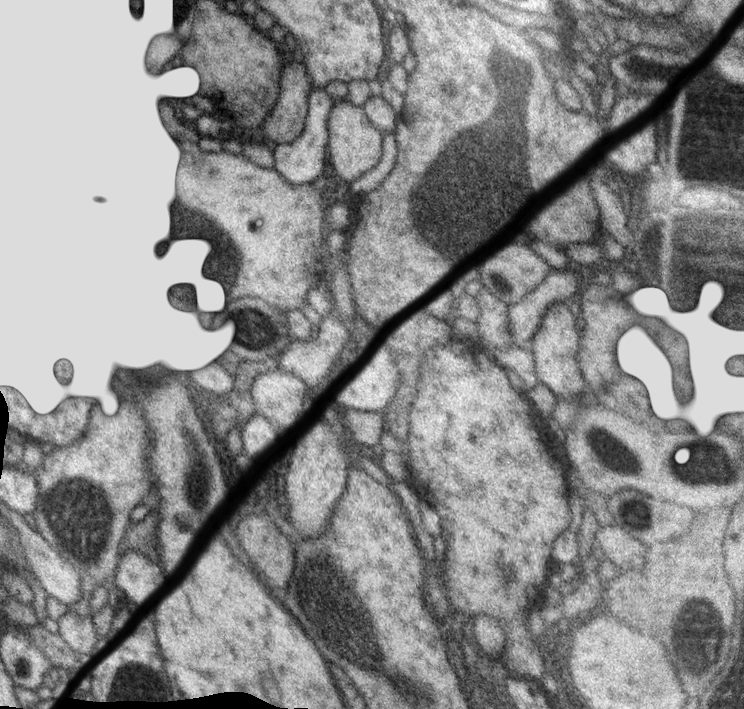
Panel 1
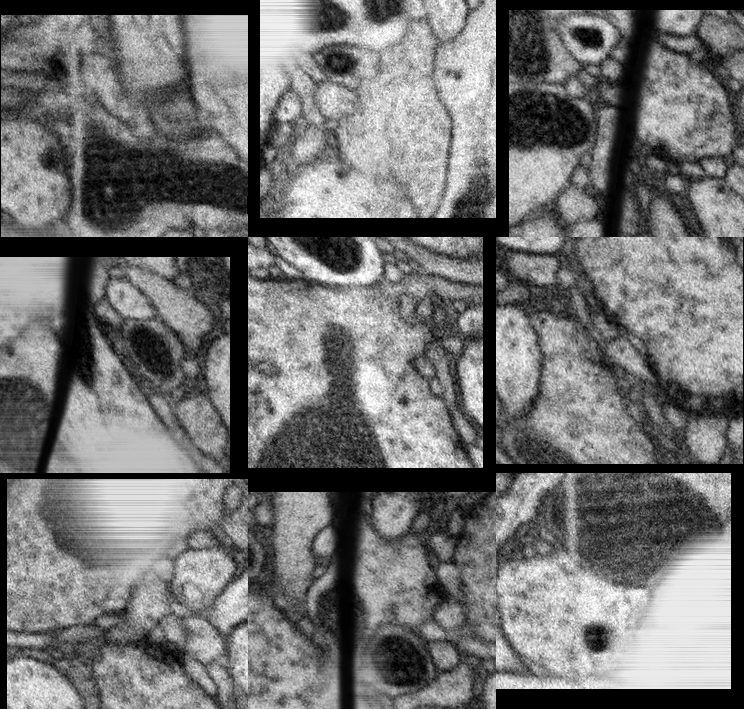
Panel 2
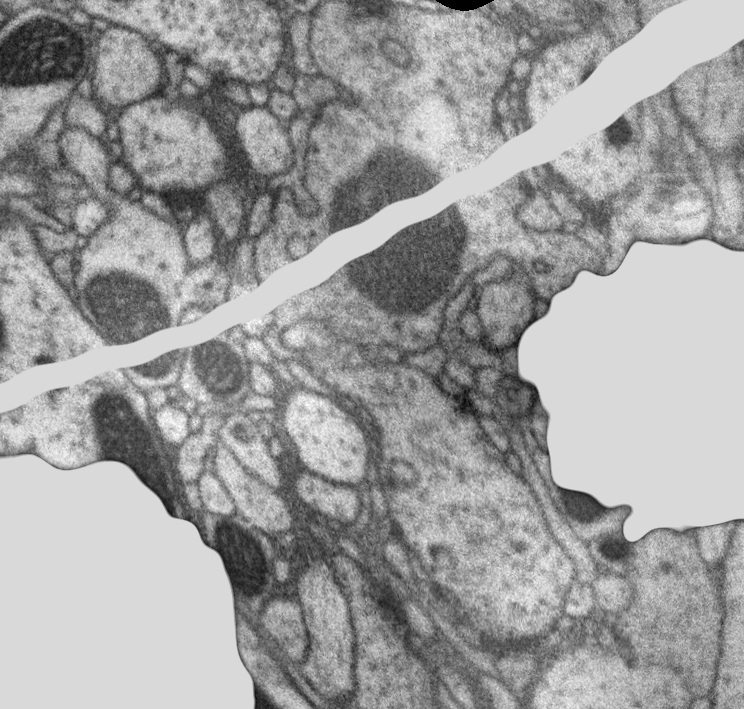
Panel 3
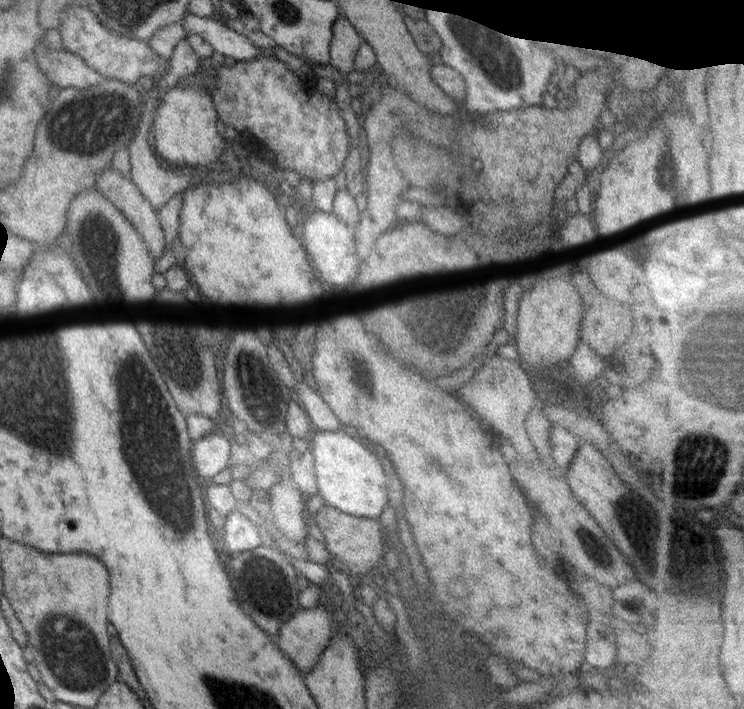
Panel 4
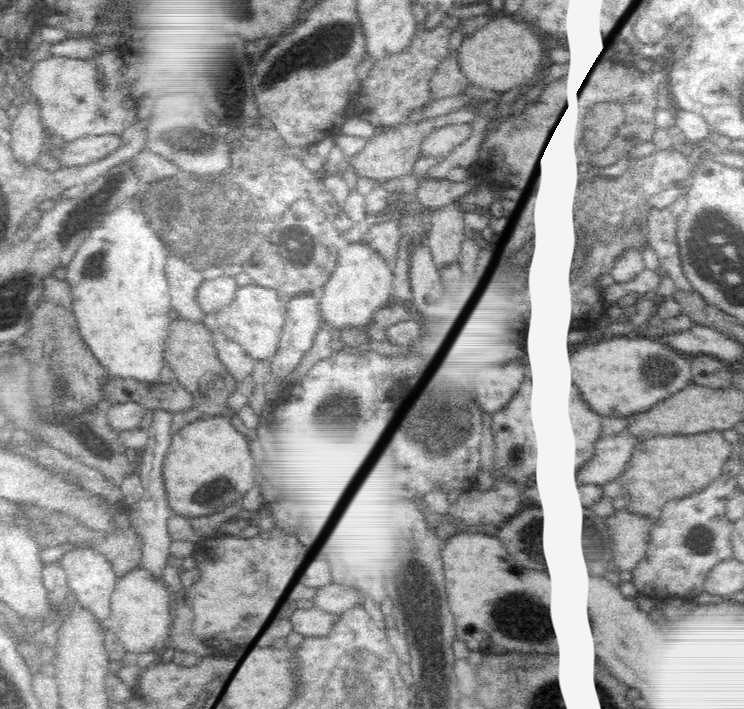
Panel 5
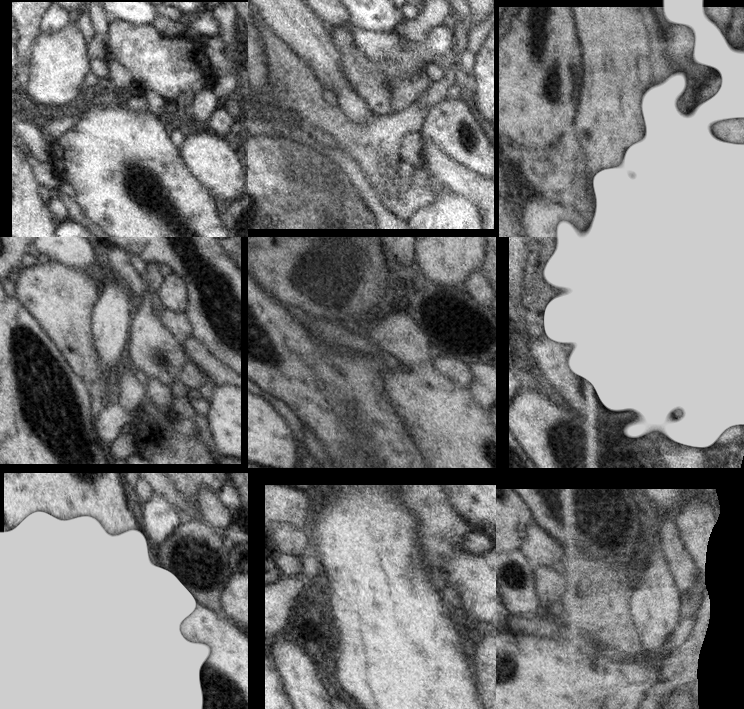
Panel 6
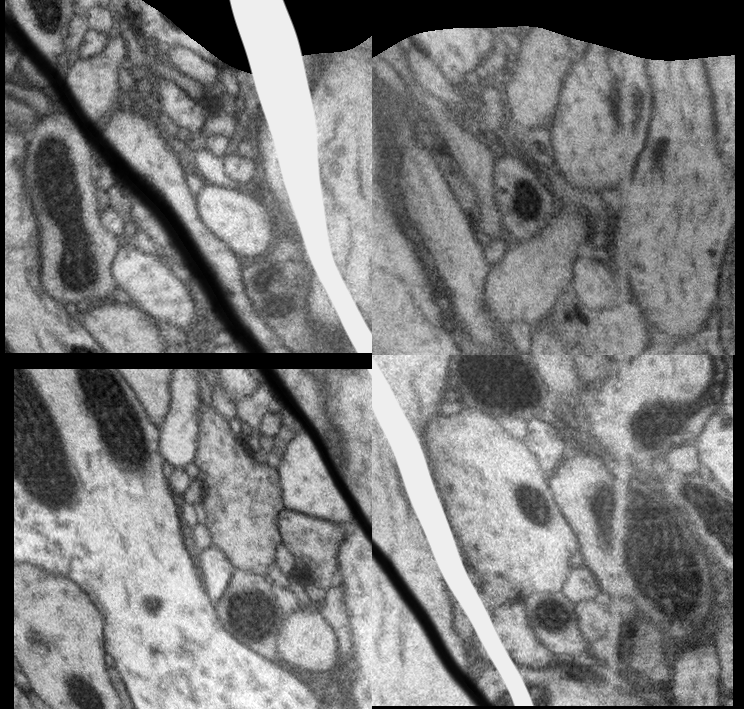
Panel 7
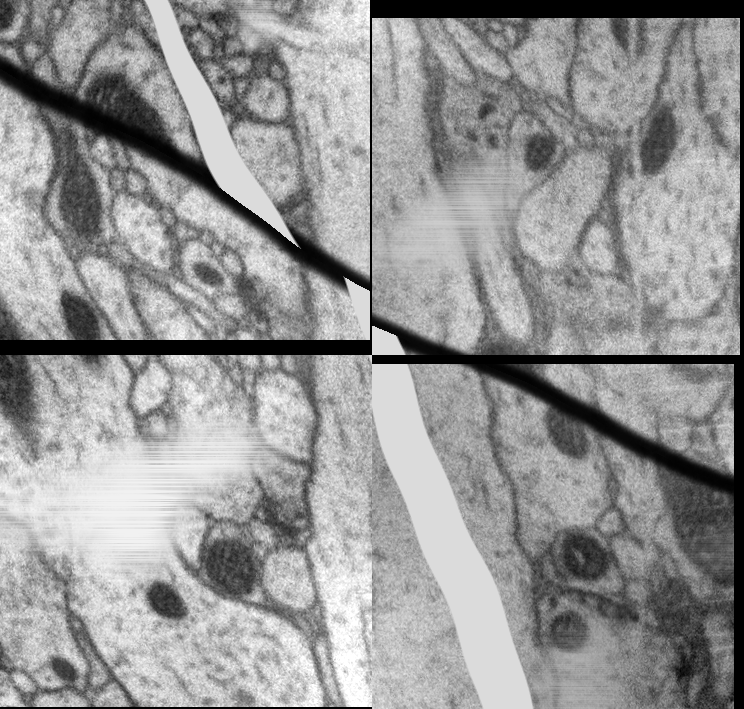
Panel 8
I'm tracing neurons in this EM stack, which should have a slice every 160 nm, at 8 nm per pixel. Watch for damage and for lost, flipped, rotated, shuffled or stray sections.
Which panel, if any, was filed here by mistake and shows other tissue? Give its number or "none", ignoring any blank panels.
5

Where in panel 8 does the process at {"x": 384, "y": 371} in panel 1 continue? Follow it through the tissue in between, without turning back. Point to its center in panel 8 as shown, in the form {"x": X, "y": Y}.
{"x": 287, "y": 422}

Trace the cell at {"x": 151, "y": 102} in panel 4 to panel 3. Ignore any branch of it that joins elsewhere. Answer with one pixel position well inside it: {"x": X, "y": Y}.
{"x": 78, "y": 112}

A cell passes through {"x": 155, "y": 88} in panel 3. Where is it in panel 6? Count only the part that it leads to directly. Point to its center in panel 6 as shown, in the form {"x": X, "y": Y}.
{"x": 59, "y": 60}

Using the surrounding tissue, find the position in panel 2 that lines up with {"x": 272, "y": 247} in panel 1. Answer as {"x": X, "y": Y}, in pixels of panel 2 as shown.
{"x": 398, "y": 584}

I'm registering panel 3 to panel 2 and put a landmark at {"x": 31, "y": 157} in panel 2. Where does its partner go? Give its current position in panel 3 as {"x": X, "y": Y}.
{"x": 597, "y": 145}

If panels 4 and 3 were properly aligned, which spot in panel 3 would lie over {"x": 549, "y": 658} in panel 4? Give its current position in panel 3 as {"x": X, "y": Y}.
{"x": 536, "y": 617}

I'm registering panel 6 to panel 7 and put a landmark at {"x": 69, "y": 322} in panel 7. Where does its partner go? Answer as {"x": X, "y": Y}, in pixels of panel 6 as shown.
{"x": 5, "y": 293}

